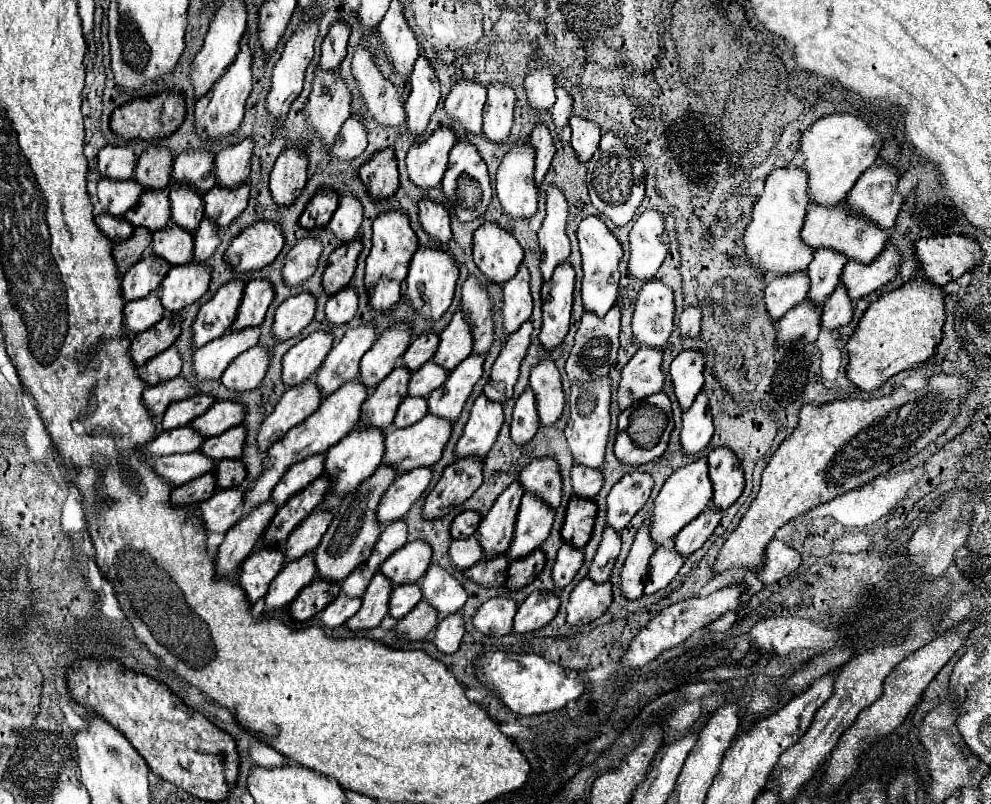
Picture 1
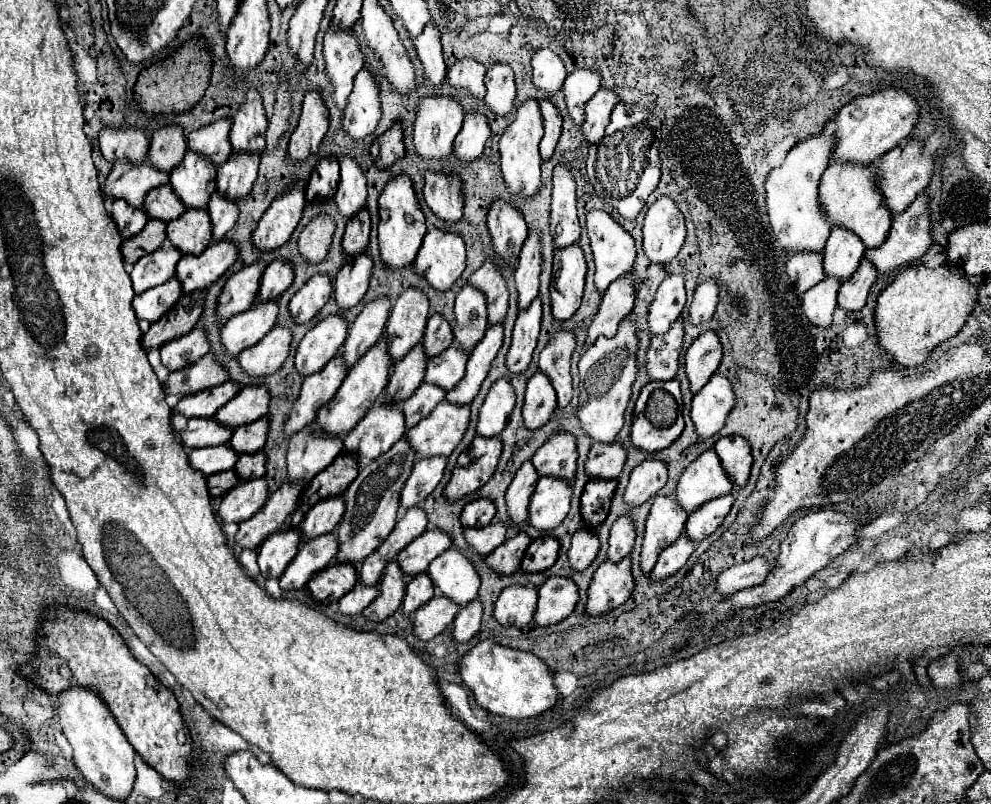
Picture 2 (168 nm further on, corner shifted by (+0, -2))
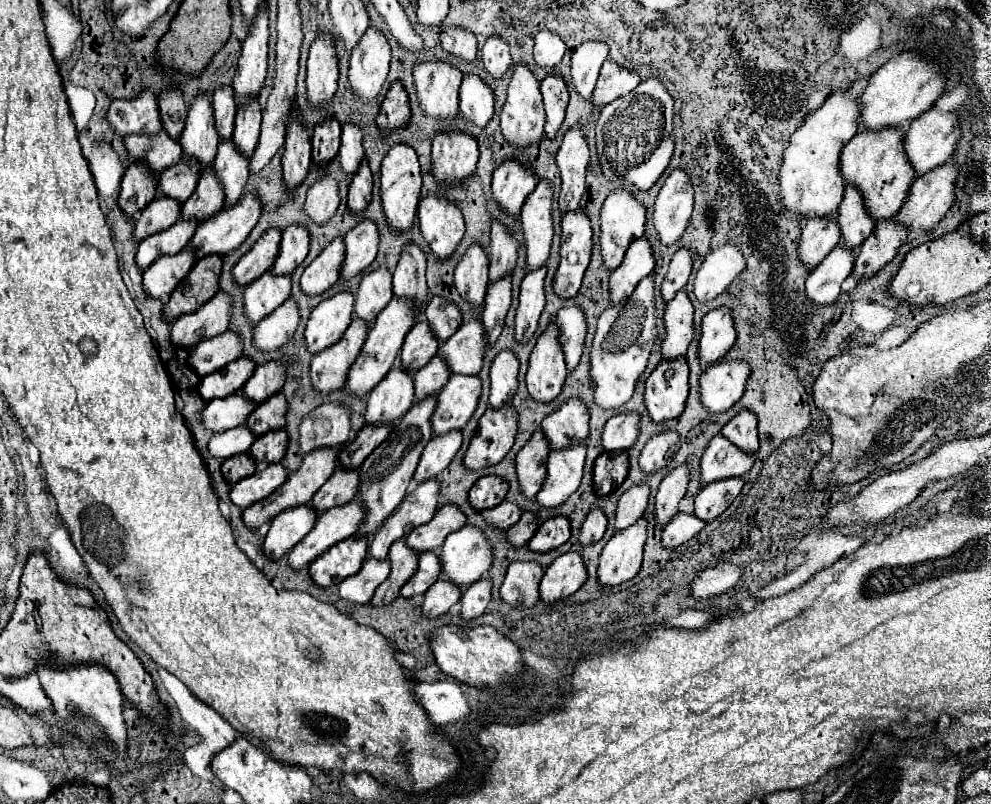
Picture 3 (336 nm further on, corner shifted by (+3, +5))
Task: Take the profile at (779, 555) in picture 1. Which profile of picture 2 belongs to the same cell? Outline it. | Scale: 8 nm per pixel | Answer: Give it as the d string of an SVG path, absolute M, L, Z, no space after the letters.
M755 557L749 563L733 565L717 577L717 591L721 595L733 595L741 589L761 585L771 569L773 569L773 565L769 565L763 557Z

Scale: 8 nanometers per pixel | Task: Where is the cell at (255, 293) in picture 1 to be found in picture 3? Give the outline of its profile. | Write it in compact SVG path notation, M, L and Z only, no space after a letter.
M288 226L282 232L280 252L270 268L270 274L290 276L294 266L298 266L308 254L308 232L302 226Z

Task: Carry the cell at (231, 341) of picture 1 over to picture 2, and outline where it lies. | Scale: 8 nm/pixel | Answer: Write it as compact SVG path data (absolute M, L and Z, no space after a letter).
M275 299L275 301L255 303L251 309L231 317L221 331L221 341L225 351L229 355L239 355L243 349L255 345L275 325L277 313L279 307Z

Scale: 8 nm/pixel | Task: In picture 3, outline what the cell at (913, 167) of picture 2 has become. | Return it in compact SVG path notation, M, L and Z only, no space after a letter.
M930 108L928 112L924 112L916 120L912 120L908 130L904 132L904 150L914 168L914 176L920 178L922 174L942 166L952 156L958 138L960 138L960 128L958 128L956 116L952 116L952 114L944 114L944 112Z

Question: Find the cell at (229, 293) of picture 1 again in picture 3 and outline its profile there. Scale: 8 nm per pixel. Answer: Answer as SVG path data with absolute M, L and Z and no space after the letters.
M268 230L268 234L262 236L252 246L252 250L246 252L234 266L234 270L232 270L234 282L238 286L246 286L246 284L254 282L256 278L260 278L264 272L268 272L270 266L274 264L278 248L280 248L280 232Z

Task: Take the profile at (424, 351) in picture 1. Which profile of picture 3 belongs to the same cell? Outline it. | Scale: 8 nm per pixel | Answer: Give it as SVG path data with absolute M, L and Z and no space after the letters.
M432 296L432 300L428 302L424 314L428 318L428 324L434 332L434 336L440 342L446 342L458 330L458 326L462 324L460 310L452 302L448 302L440 296Z

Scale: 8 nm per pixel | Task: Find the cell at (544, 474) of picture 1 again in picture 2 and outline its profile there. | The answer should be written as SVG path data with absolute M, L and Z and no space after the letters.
M557 431L533 455L533 465L539 475L555 475L573 479L577 471L577 439L571 433Z

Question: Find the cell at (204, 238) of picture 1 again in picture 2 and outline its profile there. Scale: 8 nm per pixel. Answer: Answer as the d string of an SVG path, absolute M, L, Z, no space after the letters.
M219 191L211 195L211 201L207 205L213 225L213 239L223 239L225 233L235 225L239 217L239 203L235 199L223 197Z

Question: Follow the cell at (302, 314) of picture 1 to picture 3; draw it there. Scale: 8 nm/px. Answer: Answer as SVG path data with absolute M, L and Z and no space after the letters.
M336 238L304 270L304 274L300 278L302 292L306 292L308 296L324 294L330 286L336 284L342 260L344 260L344 240Z

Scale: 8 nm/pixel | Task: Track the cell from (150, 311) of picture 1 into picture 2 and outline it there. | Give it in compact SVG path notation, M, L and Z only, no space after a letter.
M171 277L167 283L151 287L149 291L143 291L141 295L135 295L133 309L139 319L147 319L155 323L161 319L181 297L181 283L177 277Z

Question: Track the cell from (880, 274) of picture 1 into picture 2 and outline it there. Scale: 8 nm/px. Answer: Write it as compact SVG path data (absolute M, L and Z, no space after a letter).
M917 195L915 201L903 213L897 213L893 217L893 225L889 229L887 239L879 247L865 251L865 257L869 257L869 261L873 261L873 265L877 267L877 271L881 275L897 269L899 265L905 265L905 263L911 263L911 261L919 259L931 247L933 233L931 233L931 209L929 209L929 201L931 201L929 195Z

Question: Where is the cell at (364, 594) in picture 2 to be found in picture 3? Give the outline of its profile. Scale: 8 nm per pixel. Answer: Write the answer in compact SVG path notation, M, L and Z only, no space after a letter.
M366 558L358 574L340 582L340 596L356 604L368 604L376 588L388 578L388 574L390 574L388 560L380 562L374 558Z

